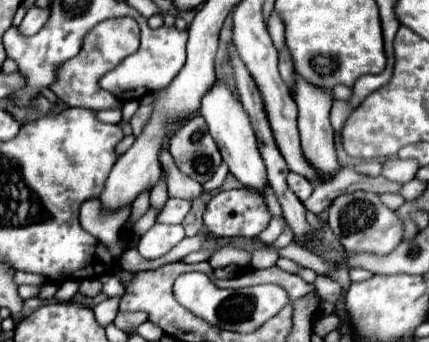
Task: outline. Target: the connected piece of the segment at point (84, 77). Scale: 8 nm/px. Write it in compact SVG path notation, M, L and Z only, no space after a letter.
M119 17L119 19L107 19L95 25L91 33L83 39L83 49L79 55L69 59L57 75L57 81L51 85L51 91L69 107L87 107L87 109L117 109L121 107L121 101L113 95L103 91L97 81L103 73L115 69L123 57L129 57L139 49L139 25L131 17Z

